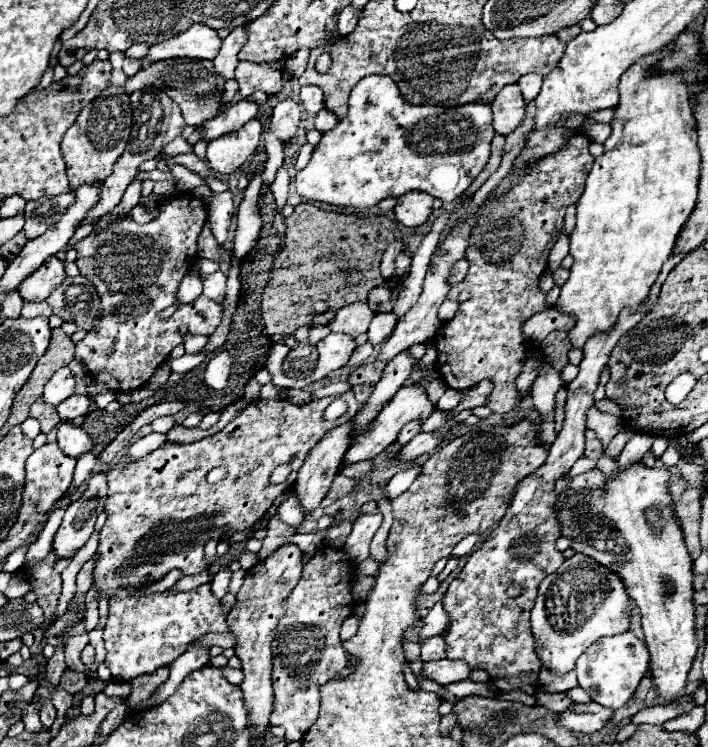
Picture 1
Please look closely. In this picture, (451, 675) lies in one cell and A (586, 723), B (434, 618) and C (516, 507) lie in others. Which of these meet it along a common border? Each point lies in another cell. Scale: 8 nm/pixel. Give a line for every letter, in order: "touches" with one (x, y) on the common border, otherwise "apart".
A: apart
B: apart
C: touches (461, 660)

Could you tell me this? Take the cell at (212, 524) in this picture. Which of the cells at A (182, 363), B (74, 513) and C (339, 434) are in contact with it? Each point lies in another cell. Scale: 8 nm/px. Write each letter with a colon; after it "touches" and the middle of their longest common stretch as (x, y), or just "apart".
A: apart
B: touches (106, 492)
C: touches (312, 448)

